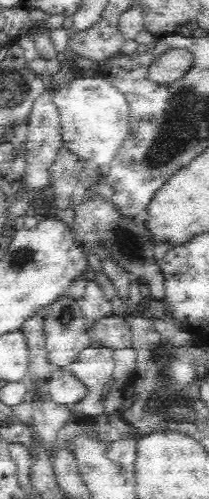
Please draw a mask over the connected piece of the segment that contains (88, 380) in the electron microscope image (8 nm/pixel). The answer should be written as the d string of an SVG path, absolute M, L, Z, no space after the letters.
M92 346L81 351L77 359L68 365L73 377L86 389L83 399L73 404L73 411L79 411L81 416L93 418L103 413L101 390L113 377L114 355L113 349Z

